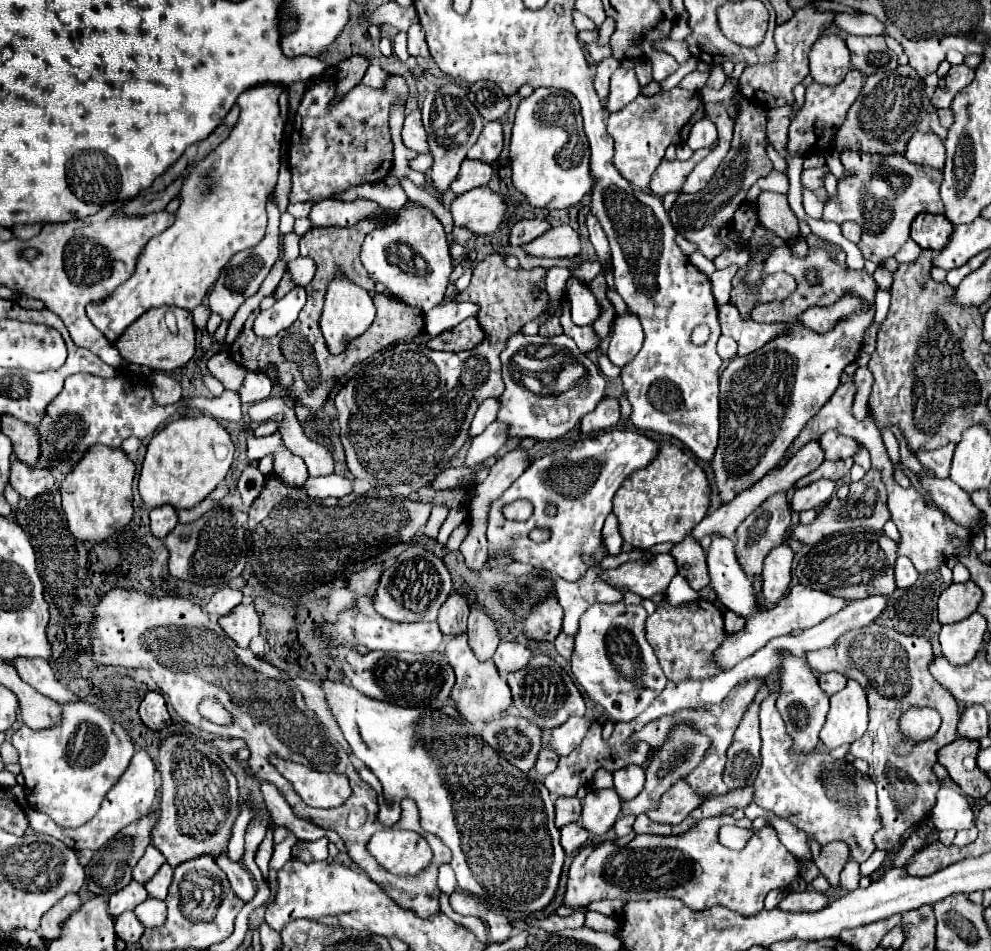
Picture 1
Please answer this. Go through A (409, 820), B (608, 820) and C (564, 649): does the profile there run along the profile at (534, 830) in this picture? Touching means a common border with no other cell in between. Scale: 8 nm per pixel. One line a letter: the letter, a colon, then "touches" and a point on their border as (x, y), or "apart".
A: touches (417, 810)
B: apart
C: apart

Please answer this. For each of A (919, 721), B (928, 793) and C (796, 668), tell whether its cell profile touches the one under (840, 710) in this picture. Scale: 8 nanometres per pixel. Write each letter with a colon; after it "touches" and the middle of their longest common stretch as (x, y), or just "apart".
A: apart
B: touches (859, 684)
C: touches (824, 720)

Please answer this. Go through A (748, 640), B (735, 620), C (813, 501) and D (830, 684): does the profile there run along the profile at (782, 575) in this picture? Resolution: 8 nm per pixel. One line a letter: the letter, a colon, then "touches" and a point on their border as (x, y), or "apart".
A: touches (779, 599)
B: apart
C: apart
D: apart

